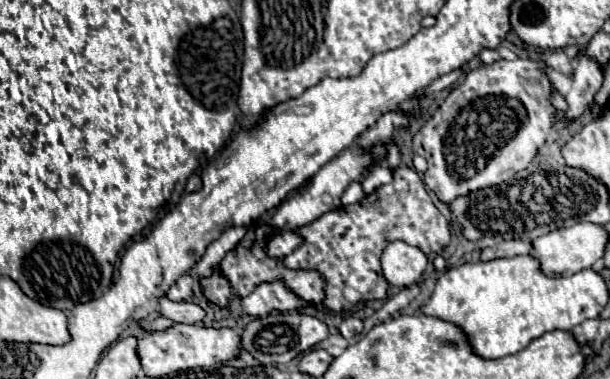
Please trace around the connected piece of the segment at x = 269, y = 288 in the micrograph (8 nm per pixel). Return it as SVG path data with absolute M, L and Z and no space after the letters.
M273 282L273 284L261 284L257 286L249 296L241 300L243 314L263 318L271 314L273 310L285 312L285 310L299 310L305 308L307 304L299 300L291 290L285 288L283 282Z

